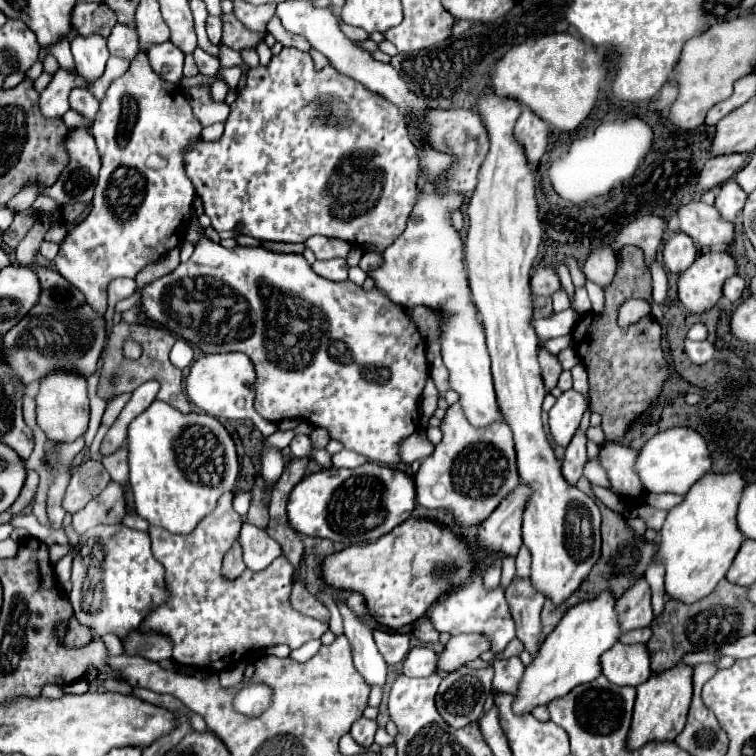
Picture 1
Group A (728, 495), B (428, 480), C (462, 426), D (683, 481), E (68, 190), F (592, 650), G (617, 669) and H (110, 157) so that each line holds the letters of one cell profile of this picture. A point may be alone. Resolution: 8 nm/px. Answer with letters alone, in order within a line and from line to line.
A
B C
D
E
F
G
H

